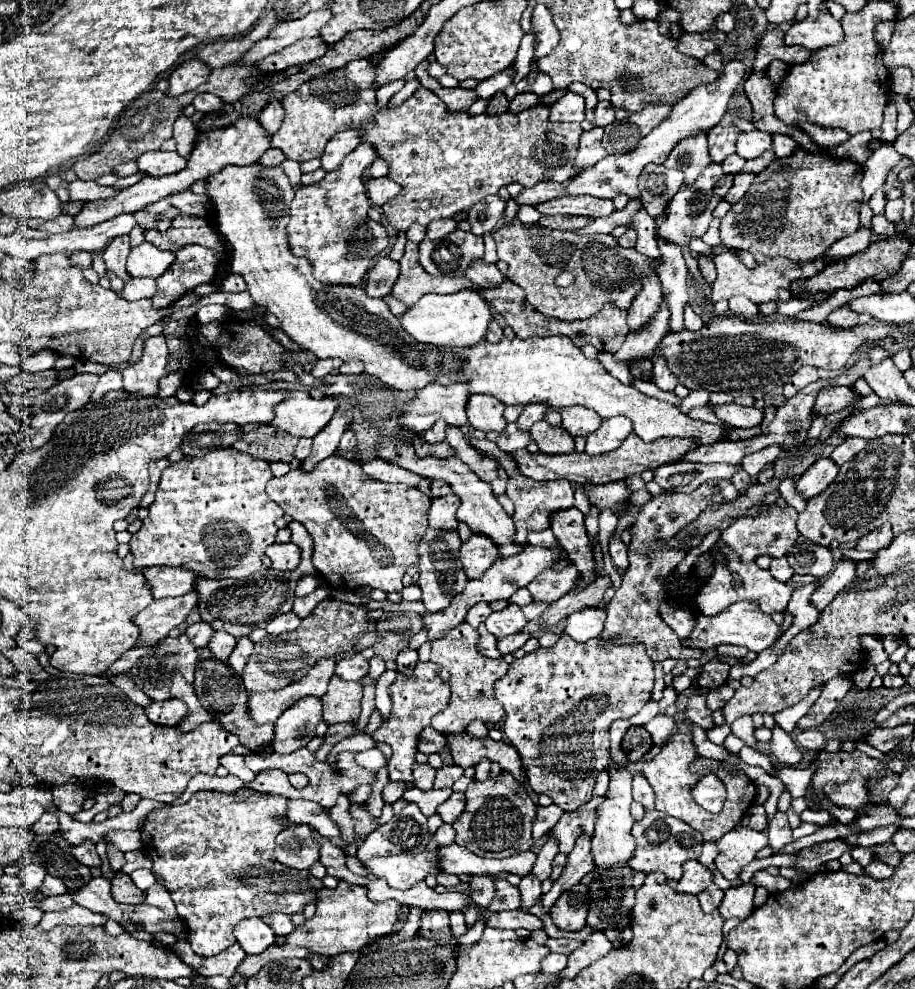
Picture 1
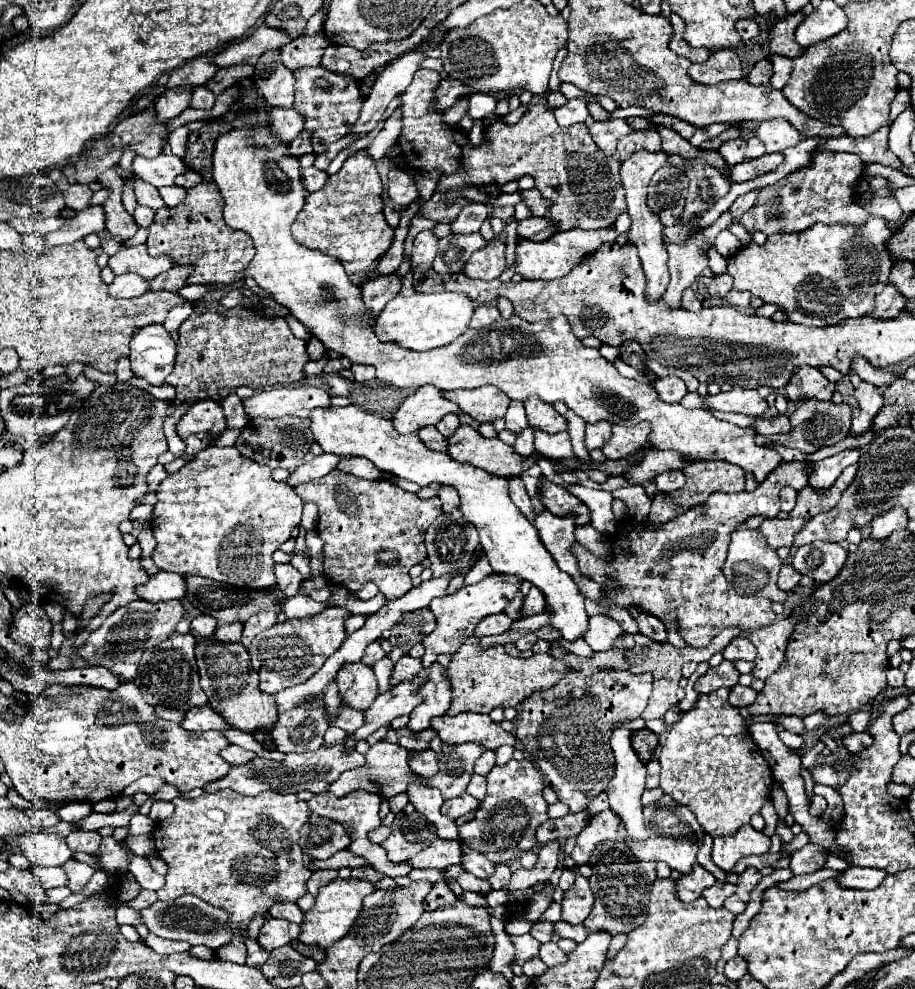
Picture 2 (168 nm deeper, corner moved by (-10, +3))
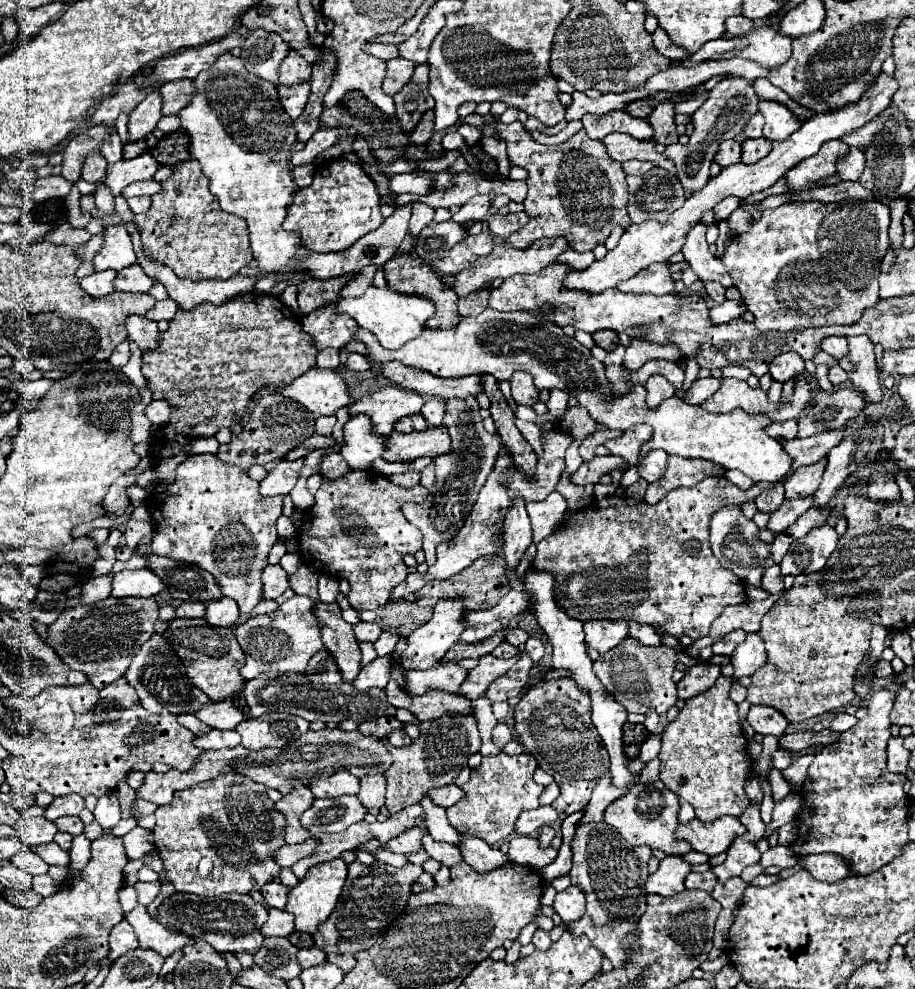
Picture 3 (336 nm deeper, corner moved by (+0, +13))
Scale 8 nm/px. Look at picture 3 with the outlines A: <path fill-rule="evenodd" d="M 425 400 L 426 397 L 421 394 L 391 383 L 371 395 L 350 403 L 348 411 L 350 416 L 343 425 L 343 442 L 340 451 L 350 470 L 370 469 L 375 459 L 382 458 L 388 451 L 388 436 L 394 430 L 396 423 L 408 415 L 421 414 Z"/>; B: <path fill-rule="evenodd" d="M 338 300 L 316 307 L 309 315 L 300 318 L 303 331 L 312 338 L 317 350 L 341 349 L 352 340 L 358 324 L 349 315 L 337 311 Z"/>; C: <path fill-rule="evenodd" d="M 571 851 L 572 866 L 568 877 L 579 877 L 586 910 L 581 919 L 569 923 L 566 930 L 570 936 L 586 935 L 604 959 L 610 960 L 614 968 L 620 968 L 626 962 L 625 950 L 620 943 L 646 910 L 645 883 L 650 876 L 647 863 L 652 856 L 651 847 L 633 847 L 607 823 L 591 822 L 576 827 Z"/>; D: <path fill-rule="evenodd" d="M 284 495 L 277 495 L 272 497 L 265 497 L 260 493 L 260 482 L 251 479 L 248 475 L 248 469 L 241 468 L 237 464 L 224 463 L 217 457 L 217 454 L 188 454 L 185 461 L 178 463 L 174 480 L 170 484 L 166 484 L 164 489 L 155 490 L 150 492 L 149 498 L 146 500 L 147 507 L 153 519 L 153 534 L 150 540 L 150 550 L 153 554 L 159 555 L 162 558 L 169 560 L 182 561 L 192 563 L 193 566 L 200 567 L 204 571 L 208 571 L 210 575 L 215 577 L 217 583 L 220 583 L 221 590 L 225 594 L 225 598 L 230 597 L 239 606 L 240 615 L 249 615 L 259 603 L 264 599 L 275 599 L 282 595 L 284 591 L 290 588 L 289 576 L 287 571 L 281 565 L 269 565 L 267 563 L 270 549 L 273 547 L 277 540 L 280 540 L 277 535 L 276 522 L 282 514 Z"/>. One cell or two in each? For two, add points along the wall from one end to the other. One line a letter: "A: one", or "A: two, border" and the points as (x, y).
A: two, border (350, 416), (363, 412), (370, 418), (372, 426), (381, 434), (387, 436)
B: one
C: one
D: two, border (268, 564), (261, 572), (264, 598)

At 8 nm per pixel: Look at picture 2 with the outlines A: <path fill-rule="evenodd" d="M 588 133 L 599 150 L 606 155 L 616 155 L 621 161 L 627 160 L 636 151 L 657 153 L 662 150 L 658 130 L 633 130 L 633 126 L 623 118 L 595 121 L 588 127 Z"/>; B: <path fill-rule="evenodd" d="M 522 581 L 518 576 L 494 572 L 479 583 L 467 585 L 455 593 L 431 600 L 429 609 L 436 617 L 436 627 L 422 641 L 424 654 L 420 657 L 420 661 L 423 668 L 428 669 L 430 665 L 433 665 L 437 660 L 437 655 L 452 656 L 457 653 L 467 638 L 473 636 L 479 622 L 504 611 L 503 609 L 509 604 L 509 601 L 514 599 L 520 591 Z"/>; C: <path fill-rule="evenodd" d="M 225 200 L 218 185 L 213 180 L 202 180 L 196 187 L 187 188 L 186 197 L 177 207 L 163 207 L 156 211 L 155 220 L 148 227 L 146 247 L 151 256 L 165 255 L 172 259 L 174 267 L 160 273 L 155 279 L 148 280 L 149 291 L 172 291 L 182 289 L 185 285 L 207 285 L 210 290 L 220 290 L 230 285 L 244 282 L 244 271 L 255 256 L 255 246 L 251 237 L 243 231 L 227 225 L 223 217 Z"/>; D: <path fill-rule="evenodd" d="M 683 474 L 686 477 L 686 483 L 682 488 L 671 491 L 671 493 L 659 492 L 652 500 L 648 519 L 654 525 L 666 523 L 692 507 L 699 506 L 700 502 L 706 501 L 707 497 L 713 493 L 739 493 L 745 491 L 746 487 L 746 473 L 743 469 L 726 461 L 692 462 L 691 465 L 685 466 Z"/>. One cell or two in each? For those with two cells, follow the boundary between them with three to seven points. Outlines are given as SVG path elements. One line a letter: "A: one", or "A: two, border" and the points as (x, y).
A: two, border (634, 130), (624, 134), (617, 141), (615, 154)
B: one
C: two, border (174, 265), (187, 265), (191, 269), (186, 277), (186, 284)
D: one

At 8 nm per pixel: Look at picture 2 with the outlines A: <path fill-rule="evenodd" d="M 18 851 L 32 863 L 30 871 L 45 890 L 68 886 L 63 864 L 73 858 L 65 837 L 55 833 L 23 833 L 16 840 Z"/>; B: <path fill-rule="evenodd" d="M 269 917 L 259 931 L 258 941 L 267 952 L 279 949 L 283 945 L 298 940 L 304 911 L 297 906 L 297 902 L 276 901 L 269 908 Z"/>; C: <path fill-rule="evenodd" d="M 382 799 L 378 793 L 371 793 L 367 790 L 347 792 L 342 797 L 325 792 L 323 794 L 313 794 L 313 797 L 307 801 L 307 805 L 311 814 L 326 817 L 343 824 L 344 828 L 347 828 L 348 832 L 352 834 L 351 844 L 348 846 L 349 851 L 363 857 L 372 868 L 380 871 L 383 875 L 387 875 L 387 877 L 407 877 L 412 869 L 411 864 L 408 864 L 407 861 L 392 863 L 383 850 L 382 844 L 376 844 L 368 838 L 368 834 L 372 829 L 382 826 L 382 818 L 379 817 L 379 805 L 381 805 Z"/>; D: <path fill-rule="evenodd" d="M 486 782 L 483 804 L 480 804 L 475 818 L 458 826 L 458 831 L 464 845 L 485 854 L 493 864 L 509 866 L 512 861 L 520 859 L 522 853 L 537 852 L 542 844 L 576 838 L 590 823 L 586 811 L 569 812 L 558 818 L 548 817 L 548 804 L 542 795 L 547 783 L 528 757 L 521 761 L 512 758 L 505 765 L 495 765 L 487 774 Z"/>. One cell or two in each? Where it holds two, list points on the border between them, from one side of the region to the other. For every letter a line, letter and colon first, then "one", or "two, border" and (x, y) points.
A: two, border (32, 864), (47, 866), (61, 867)
B: two, border (269, 916), (285, 918), (299, 926)
C: one
D: two, border (550, 818), (547, 818), (535, 830), (534, 836), (540, 844)

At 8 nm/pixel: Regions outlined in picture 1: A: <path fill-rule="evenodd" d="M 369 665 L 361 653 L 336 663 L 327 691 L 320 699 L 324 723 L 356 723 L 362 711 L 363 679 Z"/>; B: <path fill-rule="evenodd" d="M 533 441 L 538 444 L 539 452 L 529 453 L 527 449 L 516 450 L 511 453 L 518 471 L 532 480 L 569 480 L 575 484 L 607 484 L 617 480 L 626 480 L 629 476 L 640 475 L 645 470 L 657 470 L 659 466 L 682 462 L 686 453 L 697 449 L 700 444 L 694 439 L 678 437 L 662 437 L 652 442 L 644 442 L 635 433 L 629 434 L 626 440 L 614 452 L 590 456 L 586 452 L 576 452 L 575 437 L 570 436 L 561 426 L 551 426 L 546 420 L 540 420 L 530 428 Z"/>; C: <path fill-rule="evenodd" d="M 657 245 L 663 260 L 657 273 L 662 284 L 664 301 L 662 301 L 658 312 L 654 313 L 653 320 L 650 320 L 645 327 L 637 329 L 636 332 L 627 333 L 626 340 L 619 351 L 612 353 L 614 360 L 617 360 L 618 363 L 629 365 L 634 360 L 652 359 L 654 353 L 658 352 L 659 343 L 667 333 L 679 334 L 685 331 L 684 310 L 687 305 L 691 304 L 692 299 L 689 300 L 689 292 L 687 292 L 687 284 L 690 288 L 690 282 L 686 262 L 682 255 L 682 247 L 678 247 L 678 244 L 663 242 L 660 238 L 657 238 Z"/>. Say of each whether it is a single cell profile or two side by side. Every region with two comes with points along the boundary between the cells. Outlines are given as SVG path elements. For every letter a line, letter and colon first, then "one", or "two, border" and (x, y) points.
A: two, border (334, 675), (345, 681), (359, 680), (362, 682)
B: two, border (539, 452), (551, 455), (575, 452)
C: two, border (664, 300), (668, 310), (669, 331)

